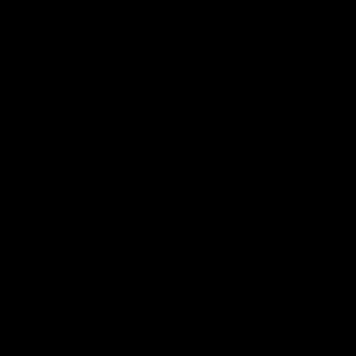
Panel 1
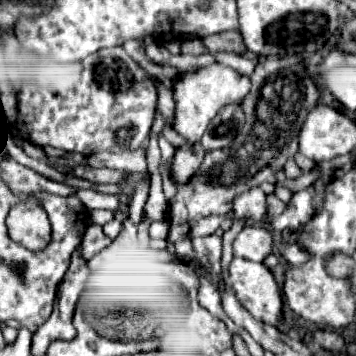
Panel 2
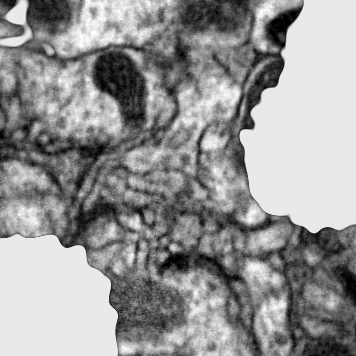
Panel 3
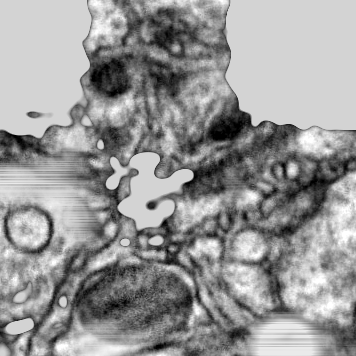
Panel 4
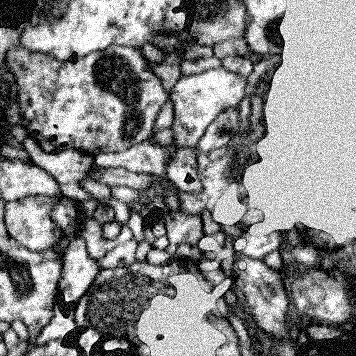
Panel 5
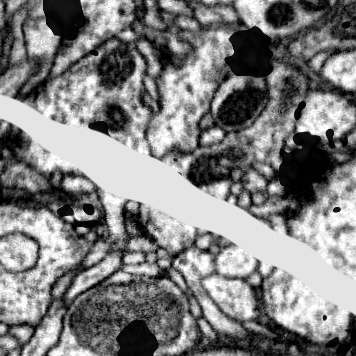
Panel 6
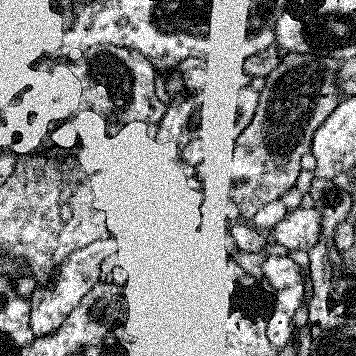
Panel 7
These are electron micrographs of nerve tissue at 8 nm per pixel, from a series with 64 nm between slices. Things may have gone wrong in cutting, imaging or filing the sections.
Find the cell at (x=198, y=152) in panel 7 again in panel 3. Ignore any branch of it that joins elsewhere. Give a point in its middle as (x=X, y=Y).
(x=215, y=139)

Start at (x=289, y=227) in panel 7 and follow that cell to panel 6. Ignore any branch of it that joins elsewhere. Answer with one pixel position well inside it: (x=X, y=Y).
(x=239, y=261)

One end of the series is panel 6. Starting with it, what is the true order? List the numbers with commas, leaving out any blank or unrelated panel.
6, 4, 2, 5, 3, 7

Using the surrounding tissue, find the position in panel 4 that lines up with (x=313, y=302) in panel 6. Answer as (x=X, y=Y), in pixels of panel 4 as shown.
(x=320, y=289)

